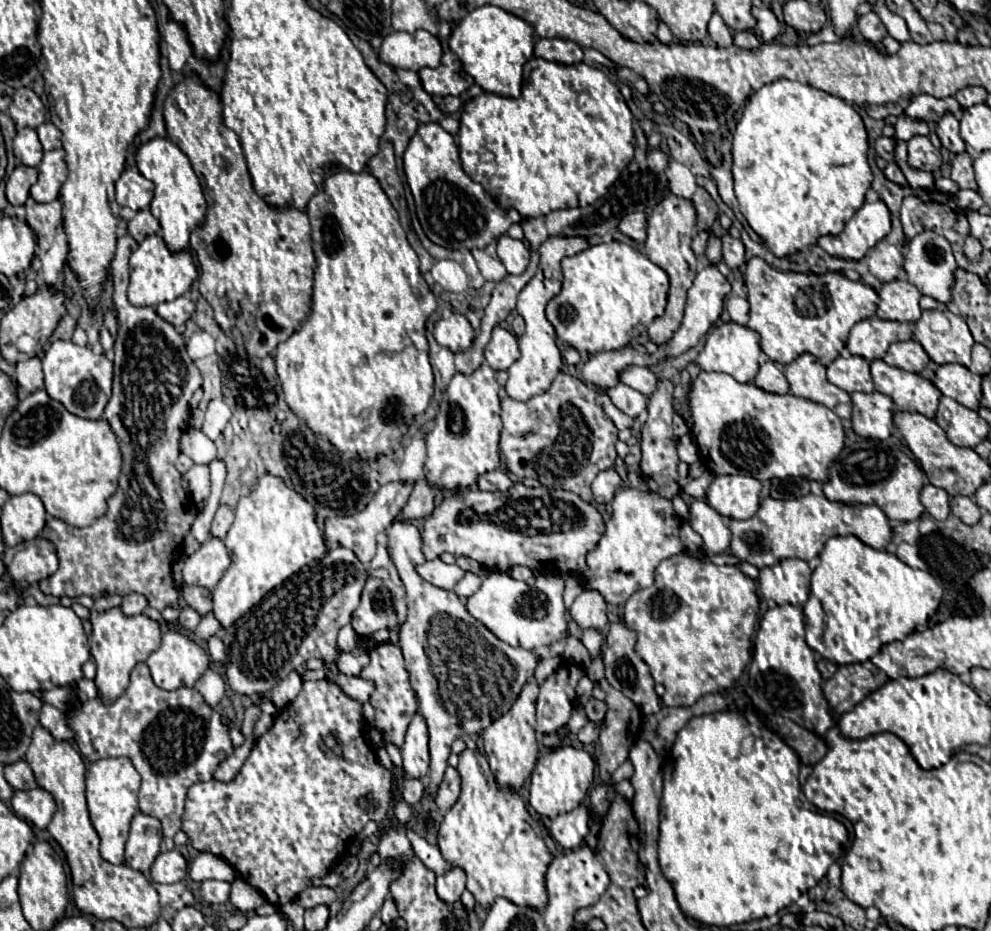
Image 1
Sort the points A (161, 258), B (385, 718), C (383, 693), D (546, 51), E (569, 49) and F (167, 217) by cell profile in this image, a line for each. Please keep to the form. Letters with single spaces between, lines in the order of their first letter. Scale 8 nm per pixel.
A
B C
D E
F

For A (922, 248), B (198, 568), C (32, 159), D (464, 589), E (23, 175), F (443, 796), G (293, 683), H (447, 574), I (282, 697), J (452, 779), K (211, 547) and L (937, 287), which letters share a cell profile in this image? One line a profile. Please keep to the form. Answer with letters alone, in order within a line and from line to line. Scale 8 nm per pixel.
A L
B K
C
D
E
F J
G I
H

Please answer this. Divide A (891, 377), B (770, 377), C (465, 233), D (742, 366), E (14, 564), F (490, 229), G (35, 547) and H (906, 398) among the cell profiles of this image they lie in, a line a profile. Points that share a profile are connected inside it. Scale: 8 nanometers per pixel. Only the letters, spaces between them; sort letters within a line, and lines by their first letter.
A H
B
C F
D
E G

